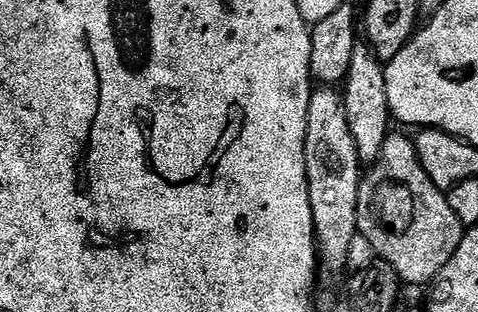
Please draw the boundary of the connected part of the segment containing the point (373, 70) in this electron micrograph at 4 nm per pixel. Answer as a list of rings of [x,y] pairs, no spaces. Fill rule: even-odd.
[[[359,44],[351,56],[349,75],[343,83],[343,101],[347,122],[351,124],[351,134],[355,136],[355,148],[359,152],[361,161],[365,164],[373,164],[380,158],[383,144],[389,139],[391,115],[387,104],[385,66],[382,59],[378,58],[368,45]]]

